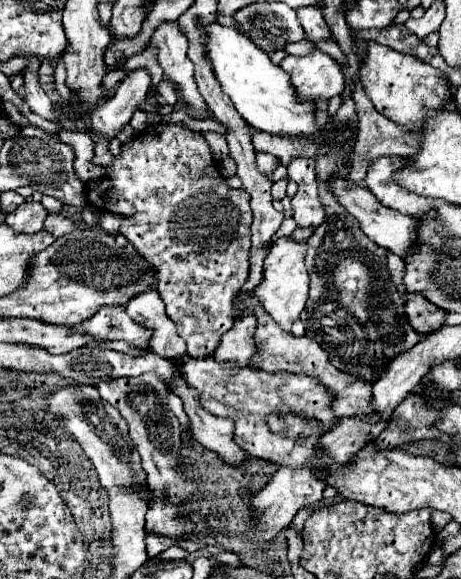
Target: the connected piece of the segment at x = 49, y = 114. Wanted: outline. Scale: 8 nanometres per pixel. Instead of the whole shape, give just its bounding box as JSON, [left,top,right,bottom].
[23,57,57,121]

